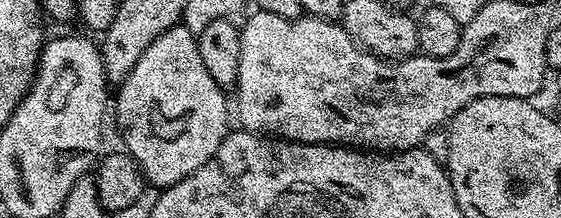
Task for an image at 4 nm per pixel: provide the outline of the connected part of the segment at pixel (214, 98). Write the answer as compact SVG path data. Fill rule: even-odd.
M176 26L170 28L165 30L165 34L161 34L156 38L149 46L149 50L145 50L145 54L141 54L141 58L137 58L137 66L133 66L133 70L129 70L129 74L123 79L122 84L118 85L117 92L119 92L119 97L116 100L114 97L113 100L113 116L115 112L115 120L119 123L119 132L123 135L122 147L135 159L137 166L143 171L143 179L148 185L166 186L181 182L181 178L193 174L193 170L205 166L209 162L209 158L213 158L213 154L217 154L217 146L221 146L221 142L229 131L229 125L227 125L228 97L227 100L223 97L226 96L224 89L220 88L217 82L213 82L213 78L209 75L209 70L205 70L205 62L201 62L197 36L190 32L187 27Z

